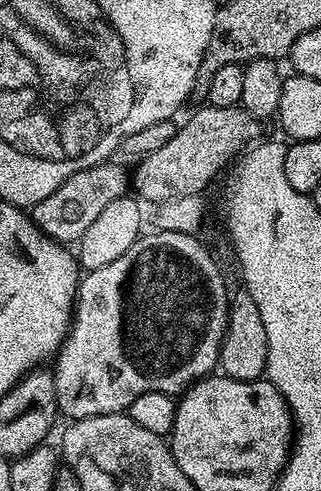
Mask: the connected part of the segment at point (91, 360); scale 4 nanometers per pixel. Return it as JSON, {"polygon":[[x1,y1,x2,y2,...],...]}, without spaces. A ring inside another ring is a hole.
{"polygon":[[153,230,153,233,143,234,127,250,127,254,115,258,107,266,99,266,99,270,85,272,80,277,77,285,77,303,73,312,73,322,69,326,69,334,61,345,61,351,55,357,55,371,53,381,57,391,57,406,62,417,69,416,70,421,82,420,83,418,95,418,96,416,115,416,128,413,131,402,139,398,139,394,151,394,151,390,159,390,163,394,176,397,184,393,186,388,204,380,218,367,221,359,221,343,227,330,229,321,229,302,231,288,225,285,225,276,217,265,215,257,209,253,209,248,201,240,196,240,193,232,162,232]]}

